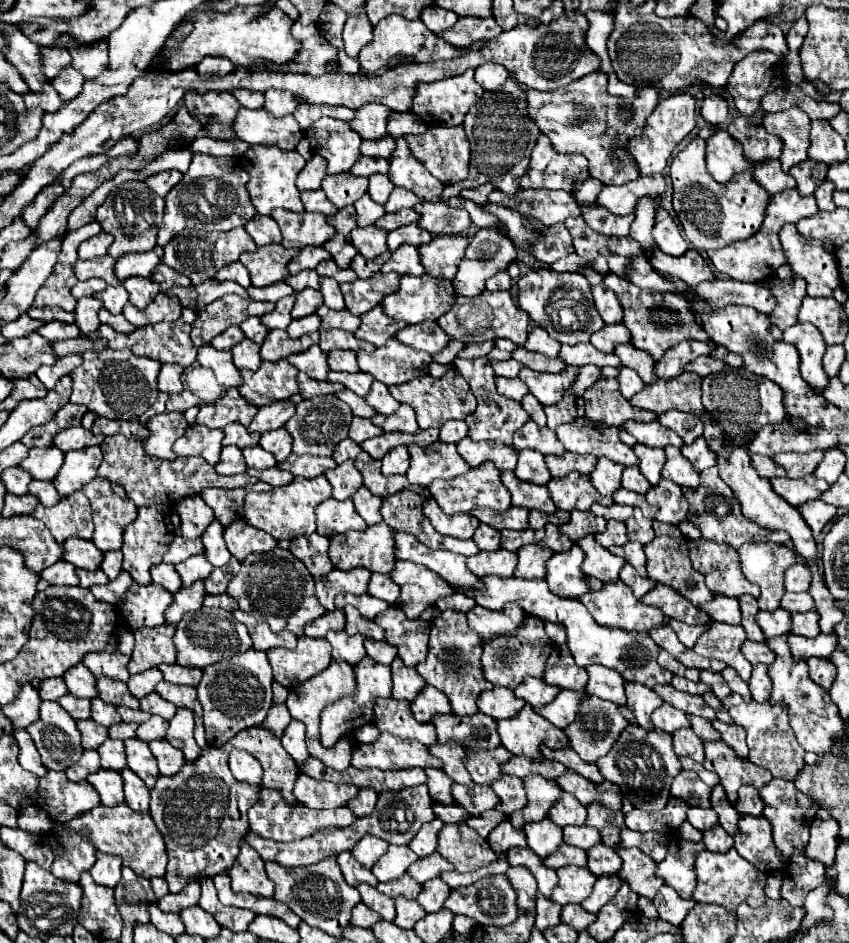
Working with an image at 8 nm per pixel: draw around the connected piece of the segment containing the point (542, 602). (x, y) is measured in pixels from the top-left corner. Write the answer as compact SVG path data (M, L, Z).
M481 577L481 587L483 589L465 589L459 585L451 585L457 593L469 595L475 599L477 605L487 607L487 609L503 609L505 603L517 603L525 613L537 615L543 621L553 621L553 623L563 623L567 629L567 647L579 667L589 667L591 663L615 669L625 681L637 681L645 687L655 687L657 683L671 683L671 673L657 663L657 653L659 647L655 641L649 637L649 633L639 633L639 631L625 631L625 629L615 629L615 627L603 627L593 621L593 617L579 605L575 599L561 599L555 597L545 579L517 579L517 577Z

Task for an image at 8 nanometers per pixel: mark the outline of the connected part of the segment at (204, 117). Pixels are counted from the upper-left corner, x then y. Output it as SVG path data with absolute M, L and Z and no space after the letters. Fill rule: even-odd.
M191 91L185 95L185 105L201 121L203 129L211 131L211 137L219 137L223 141L235 139L235 133L231 133L231 121L239 111L239 103L231 93L211 91L199 95Z

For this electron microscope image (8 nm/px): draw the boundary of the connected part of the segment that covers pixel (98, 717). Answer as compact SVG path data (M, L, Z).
M91 699L91 719L95 719L99 725L109 727L113 723L121 723L121 717L113 705L103 703L101 699Z

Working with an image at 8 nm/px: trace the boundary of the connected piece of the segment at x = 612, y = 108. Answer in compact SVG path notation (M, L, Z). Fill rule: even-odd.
M595 71L563 89L541 93L529 91L529 113L531 119L539 125L541 133L551 139L551 145L557 153L581 153L589 159L591 177L599 179L605 185L625 185L629 181L639 179L639 167L631 153L627 151L629 139L643 133L647 117L659 103L659 93L653 87L637 89L637 99L633 103L625 103L619 97L607 93L607 73ZM619 109L631 109L629 117L621 117ZM611 155L621 161L621 167L611 163Z

